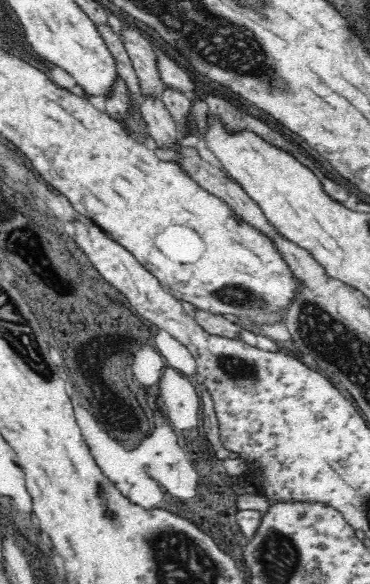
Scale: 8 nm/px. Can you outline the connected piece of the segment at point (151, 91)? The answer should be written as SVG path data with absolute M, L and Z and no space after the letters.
M124 24L122 42L132 60L137 78L139 79L139 92L141 96L150 99L163 99L167 85L163 83L158 72L158 60L154 45L144 38L138 30Z

